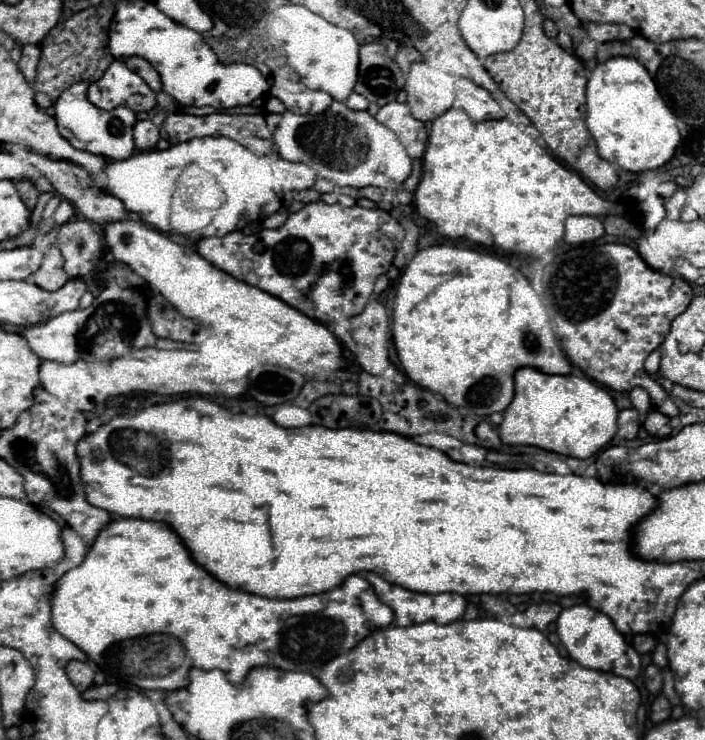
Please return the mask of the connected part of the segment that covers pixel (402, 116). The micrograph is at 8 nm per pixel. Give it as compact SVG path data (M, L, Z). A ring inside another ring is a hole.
M390 102L378 110L376 120L398 136L398 140L404 144L406 152L412 158L424 156L424 150L428 144L428 130L426 130L424 122L412 118L408 104Z

